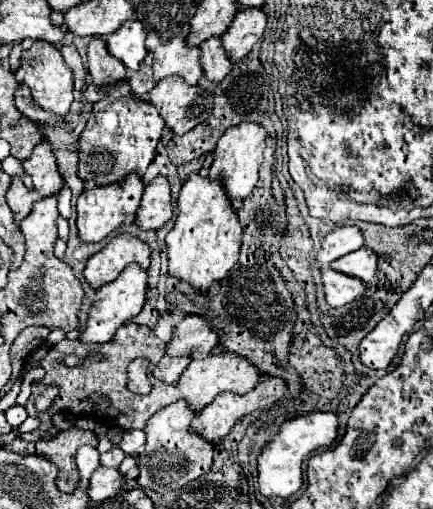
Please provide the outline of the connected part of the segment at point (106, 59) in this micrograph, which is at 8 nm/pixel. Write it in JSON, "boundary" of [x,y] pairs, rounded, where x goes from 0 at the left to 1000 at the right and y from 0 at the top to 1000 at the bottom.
{"boundary":[[[215,75],[201,90],[201,138],[206,145],[215,149],[215,165],[229,165],[229,169],[247,169],[247,165],[261,165],[270,157],[284,157],[289,153],[289,126],[279,118],[270,118],[252,98],[247,98],[247,83],[238,75]]]}

